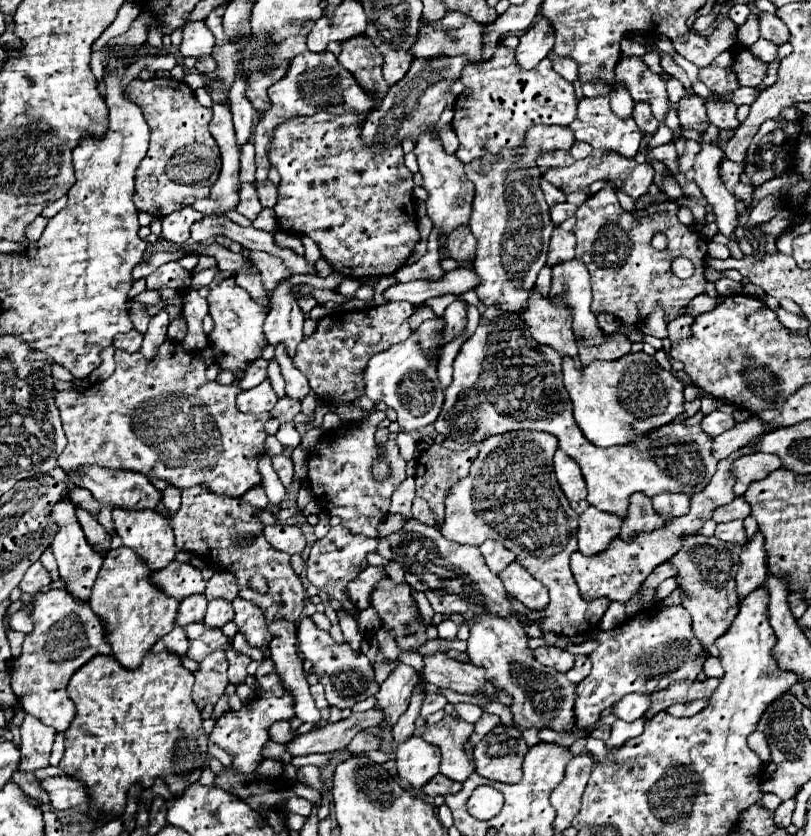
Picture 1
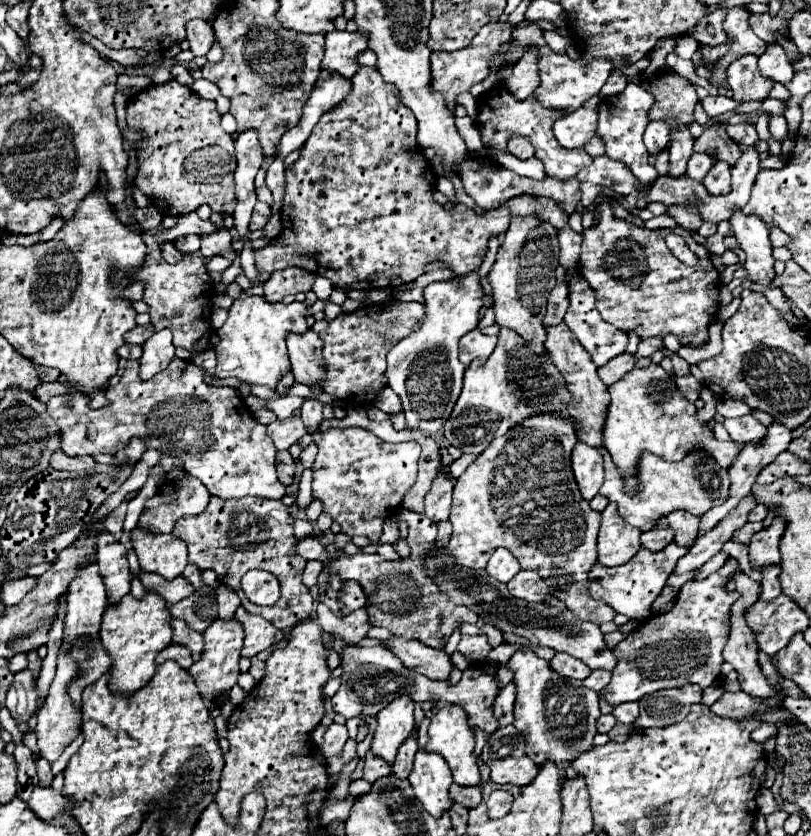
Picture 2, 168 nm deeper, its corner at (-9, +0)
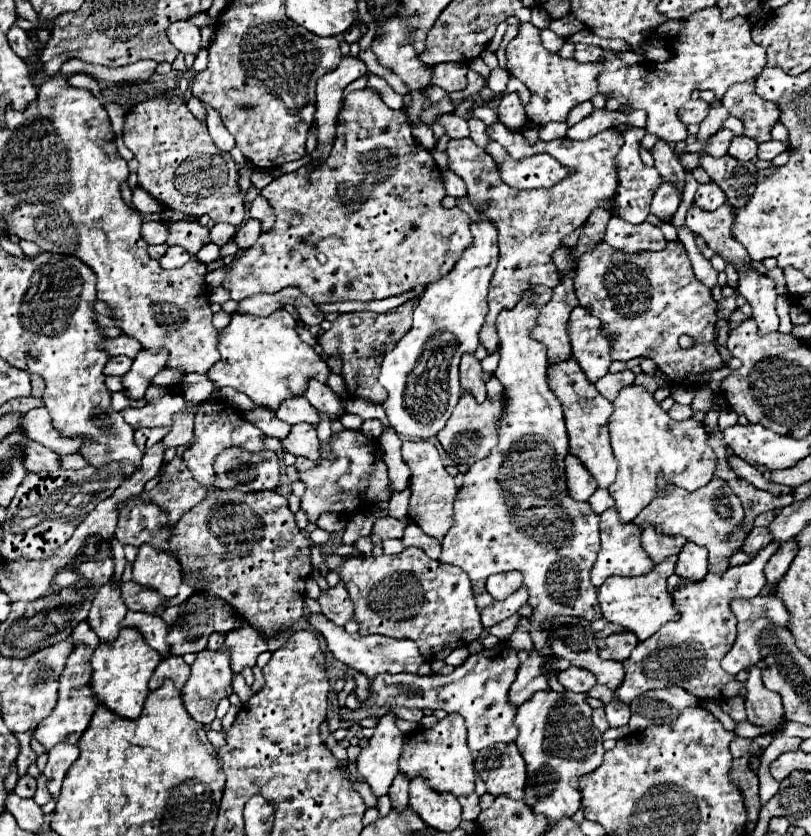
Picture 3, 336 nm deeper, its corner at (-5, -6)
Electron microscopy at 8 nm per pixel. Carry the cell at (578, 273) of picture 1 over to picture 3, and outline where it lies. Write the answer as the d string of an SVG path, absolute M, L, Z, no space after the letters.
M576 306L568 320L568 338L572 342L572 354L578 360L580 368L584 370L590 382L602 378L610 364L610 346L608 338L602 334L602 324L588 312L588 308Z

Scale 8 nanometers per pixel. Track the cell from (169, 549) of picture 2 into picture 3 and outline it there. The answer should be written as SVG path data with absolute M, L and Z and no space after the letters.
M142 544L134 560L134 582L156 588L164 598L172 598L182 584L182 566L164 550Z

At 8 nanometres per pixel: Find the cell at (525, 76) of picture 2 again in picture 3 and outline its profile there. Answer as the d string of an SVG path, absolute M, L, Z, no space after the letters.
M516 92L512 94L504 94L500 98L500 104L498 104L498 120L502 124L506 124L508 130L522 130L528 122L526 114L524 114L524 106L520 102L520 96Z

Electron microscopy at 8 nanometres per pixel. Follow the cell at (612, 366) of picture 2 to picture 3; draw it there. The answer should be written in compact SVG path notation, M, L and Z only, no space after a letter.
M630 370L616 372L616 374L608 372L606 376L602 376L602 378L596 382L596 388L598 388L598 392L600 392L604 398L614 400L616 394L620 392L620 388L624 388L624 386L628 386L628 384L632 384L632 382L634 382L634 372L630 372Z

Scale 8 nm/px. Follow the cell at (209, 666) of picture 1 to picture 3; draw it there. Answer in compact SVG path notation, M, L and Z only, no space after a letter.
M200 650L196 654L196 660L192 664L192 674L186 682L186 686L182 688L182 698L184 698L184 706L188 710L188 714L208 726L214 718L216 718L216 706L222 698L232 694L232 670L230 670L230 660L228 660L228 652L224 650Z

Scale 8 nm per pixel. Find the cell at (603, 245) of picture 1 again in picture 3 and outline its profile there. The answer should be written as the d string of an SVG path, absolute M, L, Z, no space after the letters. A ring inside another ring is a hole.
M680 240L668 242L660 252L636 252L636 256L616 252L600 242L578 258L574 288L578 302L600 318L604 336L612 346L612 360L626 362L648 356L678 386L696 386L704 370L722 366L714 346L716 300L710 288L694 276ZM680 334L692 336L696 346L682 350L678 346Z

